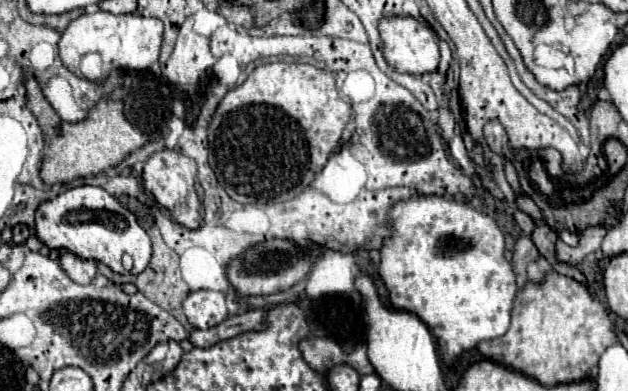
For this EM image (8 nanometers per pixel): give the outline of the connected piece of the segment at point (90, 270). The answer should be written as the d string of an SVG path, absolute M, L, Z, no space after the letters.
M68 250L60 252L60 266L68 272L68 276L78 284L90 284L96 276L96 262L78 258L76 254L70 254Z

